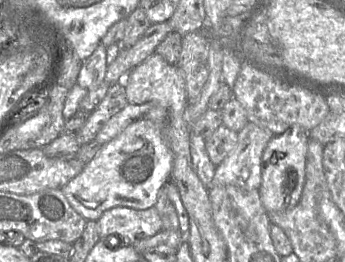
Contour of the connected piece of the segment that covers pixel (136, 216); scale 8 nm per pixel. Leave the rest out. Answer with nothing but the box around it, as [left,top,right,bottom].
[97,207,162,246]

